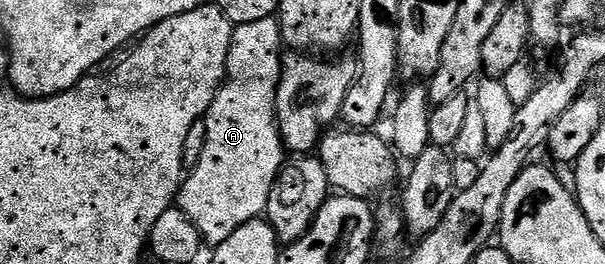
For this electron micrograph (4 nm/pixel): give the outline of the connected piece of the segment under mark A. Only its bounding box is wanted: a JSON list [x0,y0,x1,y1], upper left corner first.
[176,16,283,246]

